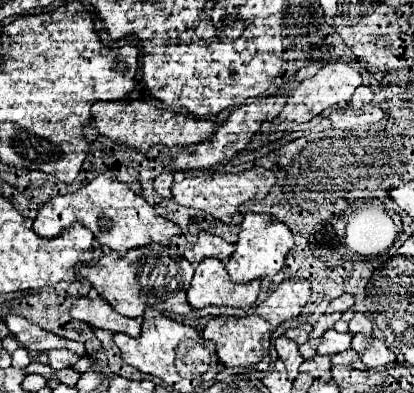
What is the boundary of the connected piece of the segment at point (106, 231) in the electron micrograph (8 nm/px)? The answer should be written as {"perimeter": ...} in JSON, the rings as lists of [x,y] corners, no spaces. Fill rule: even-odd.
{"perimeter":[[[97,176],[81,190],[65,196],[55,196],[53,200],[45,202],[33,222],[33,232],[37,232],[37,236],[41,238],[55,238],[73,222],[89,228],[93,236],[99,238],[101,246],[109,246],[121,256],[125,256],[131,248],[163,244],[165,240],[181,234],[181,228],[177,224],[159,216],[153,206],[149,206],[141,196],[133,194],[125,184],[107,176]]]}

